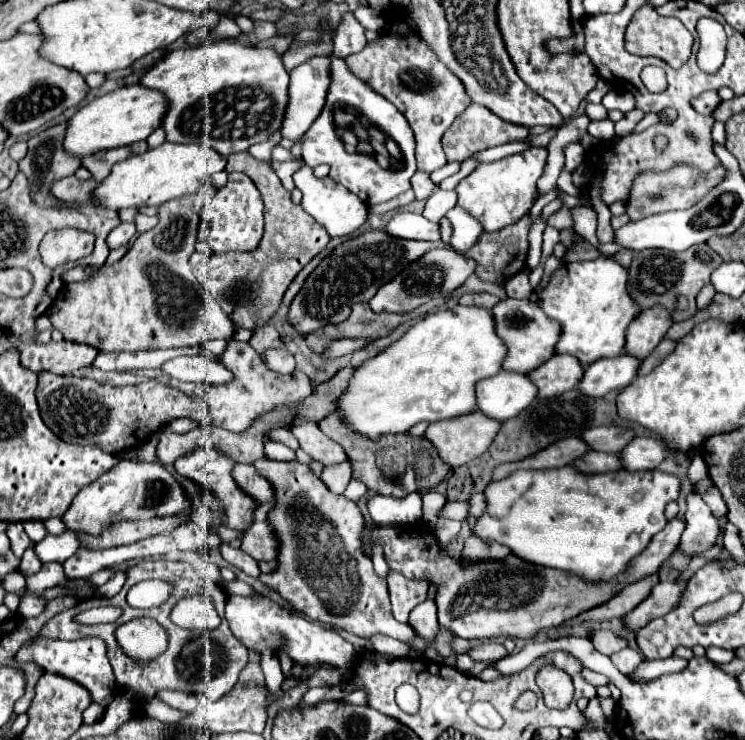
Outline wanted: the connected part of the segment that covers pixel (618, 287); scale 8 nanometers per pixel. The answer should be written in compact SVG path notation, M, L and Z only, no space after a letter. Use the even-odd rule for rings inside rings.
M599 256L597 260L563 264L551 276L549 286L545 290L537 290L543 312L549 318L559 320L563 326L557 354L571 354L587 368L599 358L611 358L623 352L627 326L641 312L641 306L627 290L627 282L627 268L613 258Z

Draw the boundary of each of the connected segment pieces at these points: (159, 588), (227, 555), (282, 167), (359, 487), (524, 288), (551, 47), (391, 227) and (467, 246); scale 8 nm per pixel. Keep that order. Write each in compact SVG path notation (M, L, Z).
M145 580L129 590L127 602L133 608L153 608L163 604L171 592L173 588L163 580Z
M225 542L219 546L219 550L221 550L221 556L223 556L231 566L243 570L243 572L249 574L249 576L259 576L259 574L261 574L259 564L257 564L249 554L245 554L243 550L235 550L235 548L231 548L231 546L225 544Z
M273 162L271 168L273 172L279 176L281 184L287 188L287 190L293 190L295 184L293 184L293 174L301 168L303 164L301 162Z
M351 478L351 482L347 484L347 488L345 488L345 492L343 492L343 496L345 498L349 498L349 500L359 500L359 498L365 498L365 494L367 494L367 488L365 488L365 484L361 482L361 480L357 480L357 478Z
M521 272L505 282L505 290L509 298L531 298L531 286L529 286L529 274Z
M579 20L573 22L573 34L565 40L549 40L545 42L545 48L551 54L581 54L585 52L585 34Z
M401 212L393 216L393 220L385 226L385 232L389 232L391 236L409 238L409 240L431 240L431 242L441 240L439 224L433 224L415 212Z
M461 206L451 208L445 216L447 216L447 220L451 222L451 228L453 228L449 244L457 252L471 250L479 242L479 238L483 234L483 226L473 216L469 216L469 212L463 210Z

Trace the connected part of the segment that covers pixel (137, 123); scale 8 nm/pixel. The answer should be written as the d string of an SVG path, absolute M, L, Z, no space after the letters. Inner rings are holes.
M143 84L117 88L109 94L97 96L93 102L77 110L77 114L69 120L67 136L63 142L65 150L73 156L83 158L105 148L119 148L139 140L147 140L147 136L161 126L165 112L167 112L167 98L163 92L145 88Z

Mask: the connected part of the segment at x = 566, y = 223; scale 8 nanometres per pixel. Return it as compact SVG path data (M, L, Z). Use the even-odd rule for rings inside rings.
M561 208L559 212L555 212L549 220L547 220L547 224L551 226L551 228L555 228L555 230L569 230L569 228L573 228L573 218L571 218L571 210L569 208Z

